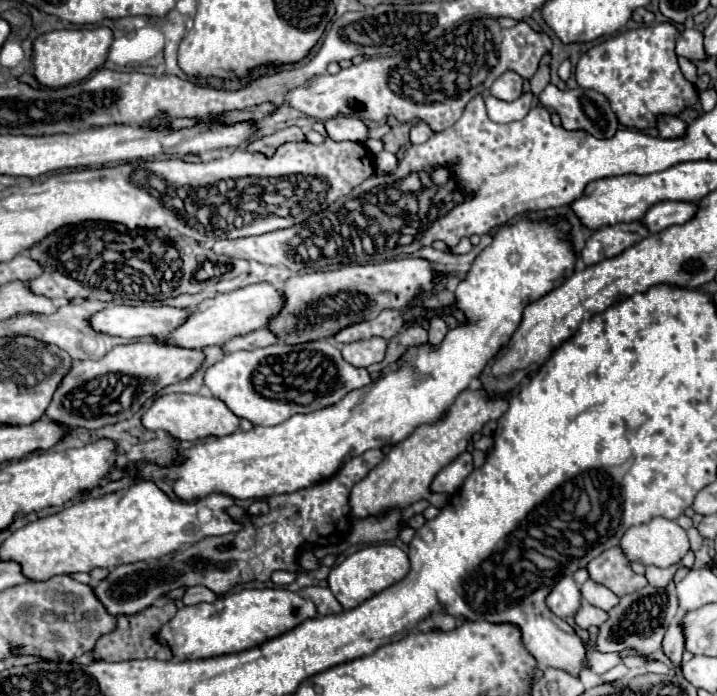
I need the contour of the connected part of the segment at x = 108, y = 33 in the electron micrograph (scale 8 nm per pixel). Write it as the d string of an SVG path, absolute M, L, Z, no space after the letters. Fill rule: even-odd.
M106 26L84 30L52 30L34 40L34 76L48 88L60 88L84 80L96 68L102 68L112 44L112 30Z

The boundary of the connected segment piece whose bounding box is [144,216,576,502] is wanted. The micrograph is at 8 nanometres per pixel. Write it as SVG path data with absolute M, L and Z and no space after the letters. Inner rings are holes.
M560 216L554 218L554 220L536 220L536 222L532 222L532 220L528 220L528 218L522 218L522 220L518 220L516 224L502 226L502 228L492 236L492 244L486 246L486 248L480 252L480 256L474 260L474 264L472 264L472 268L468 270L468 274L458 282L456 290L460 290L460 300L456 300L456 308L464 314L464 322L458 322L456 328L448 330L446 338L444 338L438 346L430 346L428 342L426 342L426 344L420 344L420 346L410 346L394 364L390 364L390 366L386 366L386 368L380 370L380 378L378 378L378 380L374 380L372 384L368 384L368 386L364 386L364 388L358 388L358 390L348 392L340 402L336 402L336 404L332 404L332 406L326 406L326 408L320 408L320 410L314 410L314 412L310 412L310 414L294 414L294 416L290 416L288 420L284 420L282 424L276 424L276 426L254 426L254 428L248 430L248 432L238 430L238 432L234 432L234 434L216 438L216 440L212 440L212 442L196 444L196 446L188 448L188 462L184 462L184 466L180 466L180 470L152 470L152 474L148 474L148 478L144 478L144 480L154 480L154 482L160 486L160 490L164 490L172 500L192 502L192 500L198 500L198 498L206 498L208 494L214 494L214 492L216 492L216 494L228 494L228 496L232 496L232 498L236 498L236 500L246 500L246 498L260 500L260 498L270 498L270 496L274 496L274 494L290 494L290 492L296 492L296 490L302 490L302 488L308 488L308 486L314 486L314 484L320 484L320 482L332 478L332 476L340 470L340 466L344 466L344 462L346 462L348 458L352 458L354 454L360 456L360 454L364 454L364 452L370 450L370 448L394 446L394 444L402 442L404 438L408 438L418 426L438 422L438 420L448 412L448 408L452 406L452 402L456 400L456 396L458 396L462 390L466 390L474 378L480 376L480 372L484 370L484 366L488 364L488 360L492 360L492 358L500 352L500 348L504 348L504 346L508 344L510 336L516 332L516 328L518 328L518 324L520 324L524 306L528 306L530 302L536 302L538 298L542 298L544 294L548 294L550 290L554 290L556 286L560 286L568 276L572 276L574 264L576 264L576 254L574 254L574 250L572 250L572 242L570 242L570 222L568 222L568 220L564 220L564 218L560 218Z

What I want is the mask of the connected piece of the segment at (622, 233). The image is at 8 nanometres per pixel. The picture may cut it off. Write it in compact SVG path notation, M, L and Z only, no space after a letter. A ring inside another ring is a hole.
M642 222L602 226L588 238L588 242L582 250L582 260L588 266L598 264L606 258L614 258L616 254L624 252L628 246L634 246L636 242L644 240L646 236L648 236L648 230Z

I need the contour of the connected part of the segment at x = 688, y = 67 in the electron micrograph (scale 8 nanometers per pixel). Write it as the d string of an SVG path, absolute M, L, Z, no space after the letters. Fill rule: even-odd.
M678 57L678 62L685 78L689 82L694 84L698 78L697 67L691 60L688 60L687 58L684 57Z

